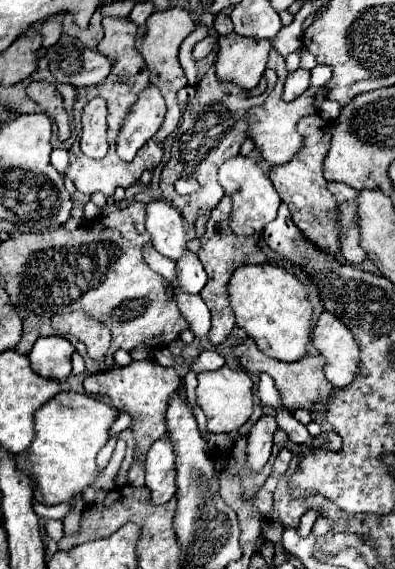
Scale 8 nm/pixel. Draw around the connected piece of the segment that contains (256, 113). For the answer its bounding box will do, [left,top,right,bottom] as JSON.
[247,48,325,164]

